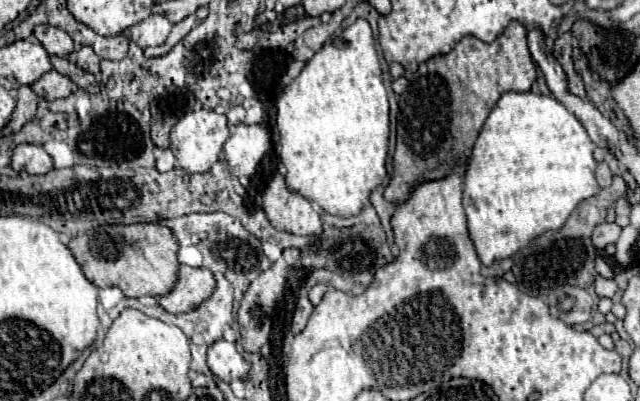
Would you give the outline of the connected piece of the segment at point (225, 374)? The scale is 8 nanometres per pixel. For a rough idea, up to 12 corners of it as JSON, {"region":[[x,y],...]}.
{"region":[[233,342],[209,346],[207,366],[225,382],[245,378],[249,362]]}

